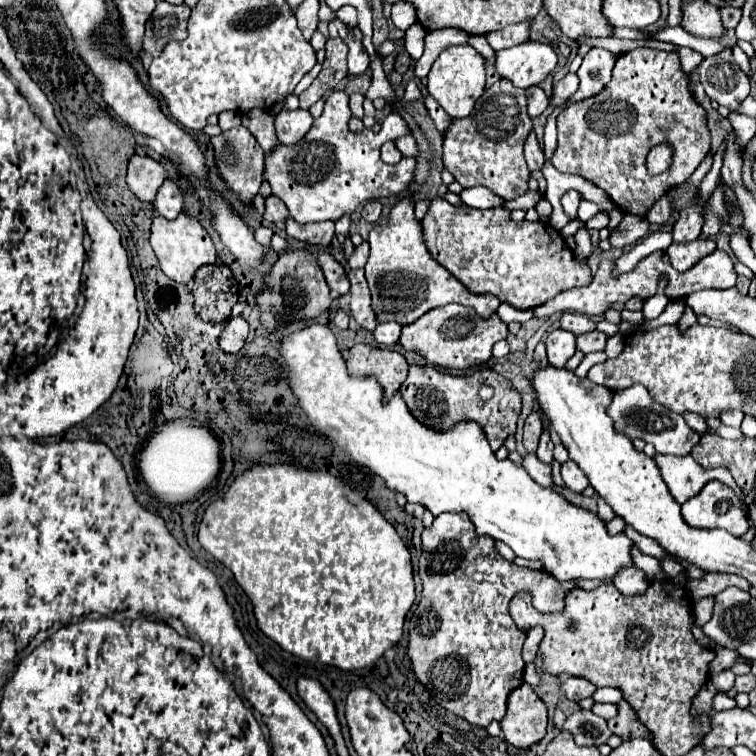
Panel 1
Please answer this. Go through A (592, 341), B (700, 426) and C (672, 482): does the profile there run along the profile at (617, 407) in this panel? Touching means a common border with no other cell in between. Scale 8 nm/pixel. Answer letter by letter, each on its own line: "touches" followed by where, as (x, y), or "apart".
A: apart
B: touches (690, 425)
C: touches (672, 454)

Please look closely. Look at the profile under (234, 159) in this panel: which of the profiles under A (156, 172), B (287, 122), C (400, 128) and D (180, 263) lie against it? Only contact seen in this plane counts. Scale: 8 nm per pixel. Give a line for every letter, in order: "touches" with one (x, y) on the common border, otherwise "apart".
A: apart
B: apart
C: touches (264, 166)
D: apart

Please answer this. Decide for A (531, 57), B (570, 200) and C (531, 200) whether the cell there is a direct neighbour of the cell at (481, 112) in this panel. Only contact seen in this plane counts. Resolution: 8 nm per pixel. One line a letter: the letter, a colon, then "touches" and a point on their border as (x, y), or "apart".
A: touches (513, 83)
B: apart
C: touches (518, 196)

